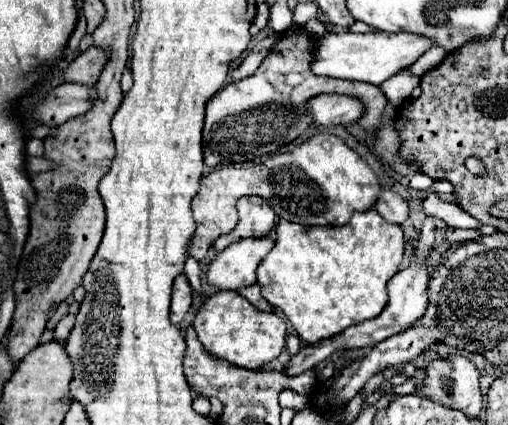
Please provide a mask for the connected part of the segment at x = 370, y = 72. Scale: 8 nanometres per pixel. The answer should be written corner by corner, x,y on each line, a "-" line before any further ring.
349,30
329,32
317,42
317,52
311,62
311,72
315,76
329,76
341,80
357,80
381,86
387,78
391,78
399,68
411,66
423,52
431,48
431,40
423,36
415,36
409,32
367,32
367,34
353,34

